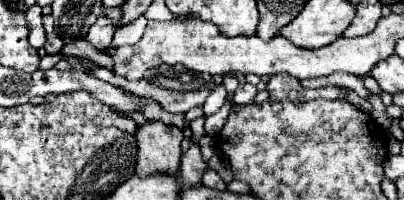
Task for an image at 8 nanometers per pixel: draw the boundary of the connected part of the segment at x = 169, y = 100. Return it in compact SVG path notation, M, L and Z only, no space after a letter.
M67 56L64 60L66 60L75 71L84 71L112 85L128 89L130 93L134 93L134 95L138 95L138 97L150 97L150 99L158 101L158 103L162 105L162 109L166 109L168 113L186 113L186 111L190 111L192 107L202 105L202 103L206 101L208 93L216 87L216 83L212 81L212 75L206 75L206 73L200 73L200 71L190 71L190 69L186 69L184 65L160 65L158 69L148 69L142 79L138 79L138 81L128 81L126 78L115 75L99 65L95 65L92 70L89 70L83 64L84 59L82 57Z

